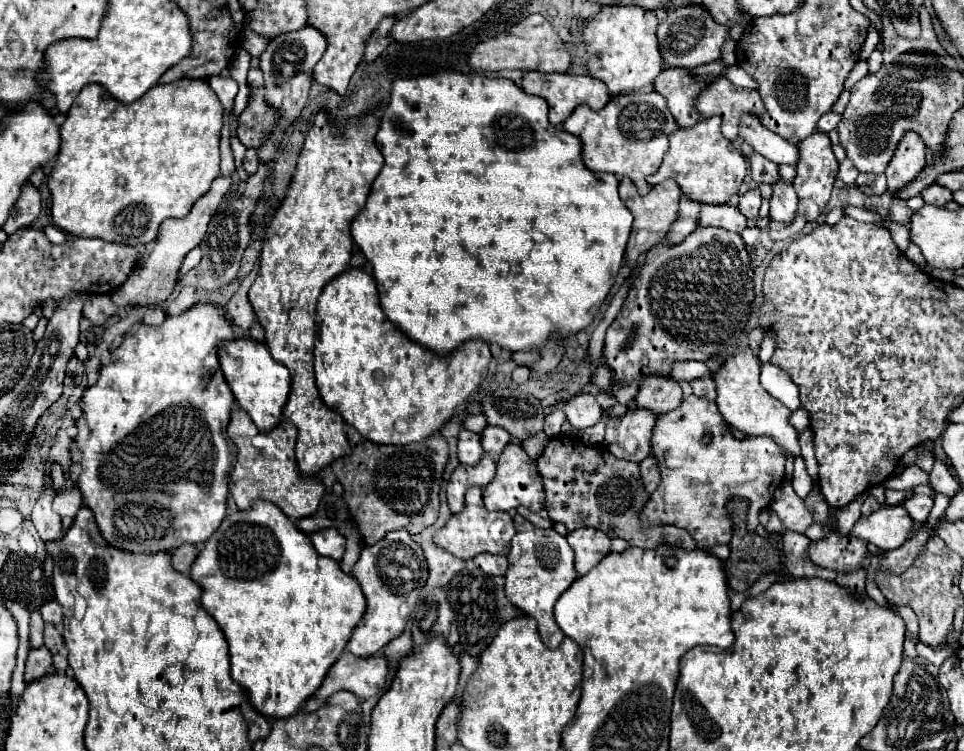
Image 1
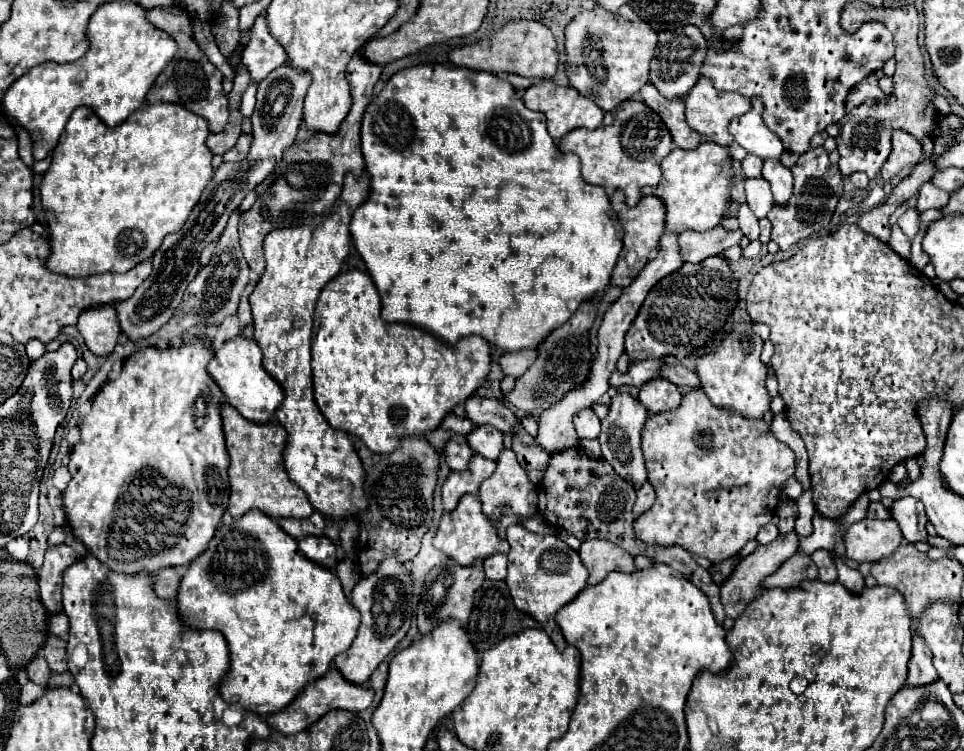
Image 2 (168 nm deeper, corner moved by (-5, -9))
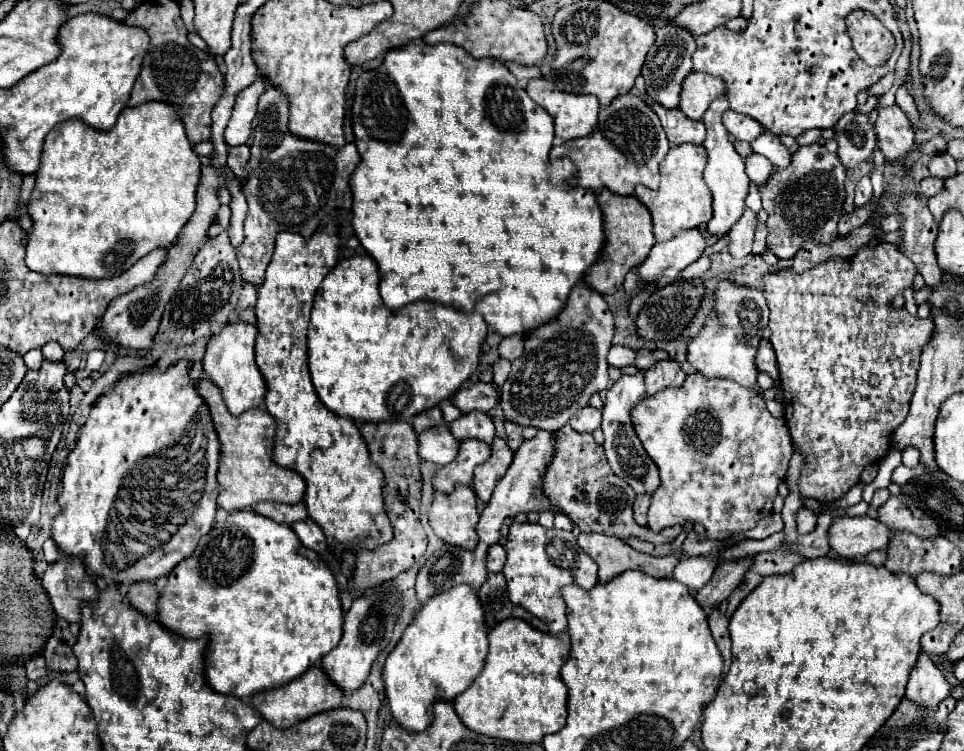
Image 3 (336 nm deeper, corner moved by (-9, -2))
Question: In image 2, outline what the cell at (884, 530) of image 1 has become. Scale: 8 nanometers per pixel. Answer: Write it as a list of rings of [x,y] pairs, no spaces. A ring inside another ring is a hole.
[[[860,520],[844,534],[846,556],[856,562],[878,562],[900,546],[902,534],[892,520]]]

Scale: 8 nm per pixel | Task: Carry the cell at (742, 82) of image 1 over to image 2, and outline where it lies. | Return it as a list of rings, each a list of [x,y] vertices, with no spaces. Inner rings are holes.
[[[752,98],[752,110],[750,110],[748,114],[740,116],[740,118],[734,118],[734,120],[728,124],[728,132],[734,136],[734,140],[736,140],[746,152],[760,156],[762,160],[764,160],[764,158],[776,158],[776,160],[780,160],[780,156],[782,156],[782,152],[784,152],[784,146],[782,146],[780,138],[778,138],[776,134],[772,134],[772,132],[764,126],[764,120],[760,118],[760,110],[762,110],[760,98]]]

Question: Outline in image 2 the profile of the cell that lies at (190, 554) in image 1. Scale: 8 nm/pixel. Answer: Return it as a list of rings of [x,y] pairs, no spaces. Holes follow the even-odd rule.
[[[164,568],[160,572],[156,572],[154,576],[154,590],[156,596],[162,600],[176,600],[178,594],[178,584],[180,584],[180,576],[176,572],[176,568]]]

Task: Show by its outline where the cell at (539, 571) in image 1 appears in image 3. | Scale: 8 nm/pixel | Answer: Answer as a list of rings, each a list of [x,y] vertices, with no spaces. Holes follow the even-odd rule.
[[[514,521],[508,529],[506,539],[508,541],[504,547],[508,553],[508,561],[502,573],[506,577],[512,603],[522,605],[532,615],[540,617],[550,627],[552,635],[566,631],[566,607],[560,597],[560,587],[574,583],[582,589],[592,589],[598,583],[596,563],[578,547],[576,537],[570,531],[546,529],[540,523],[530,521]]]

